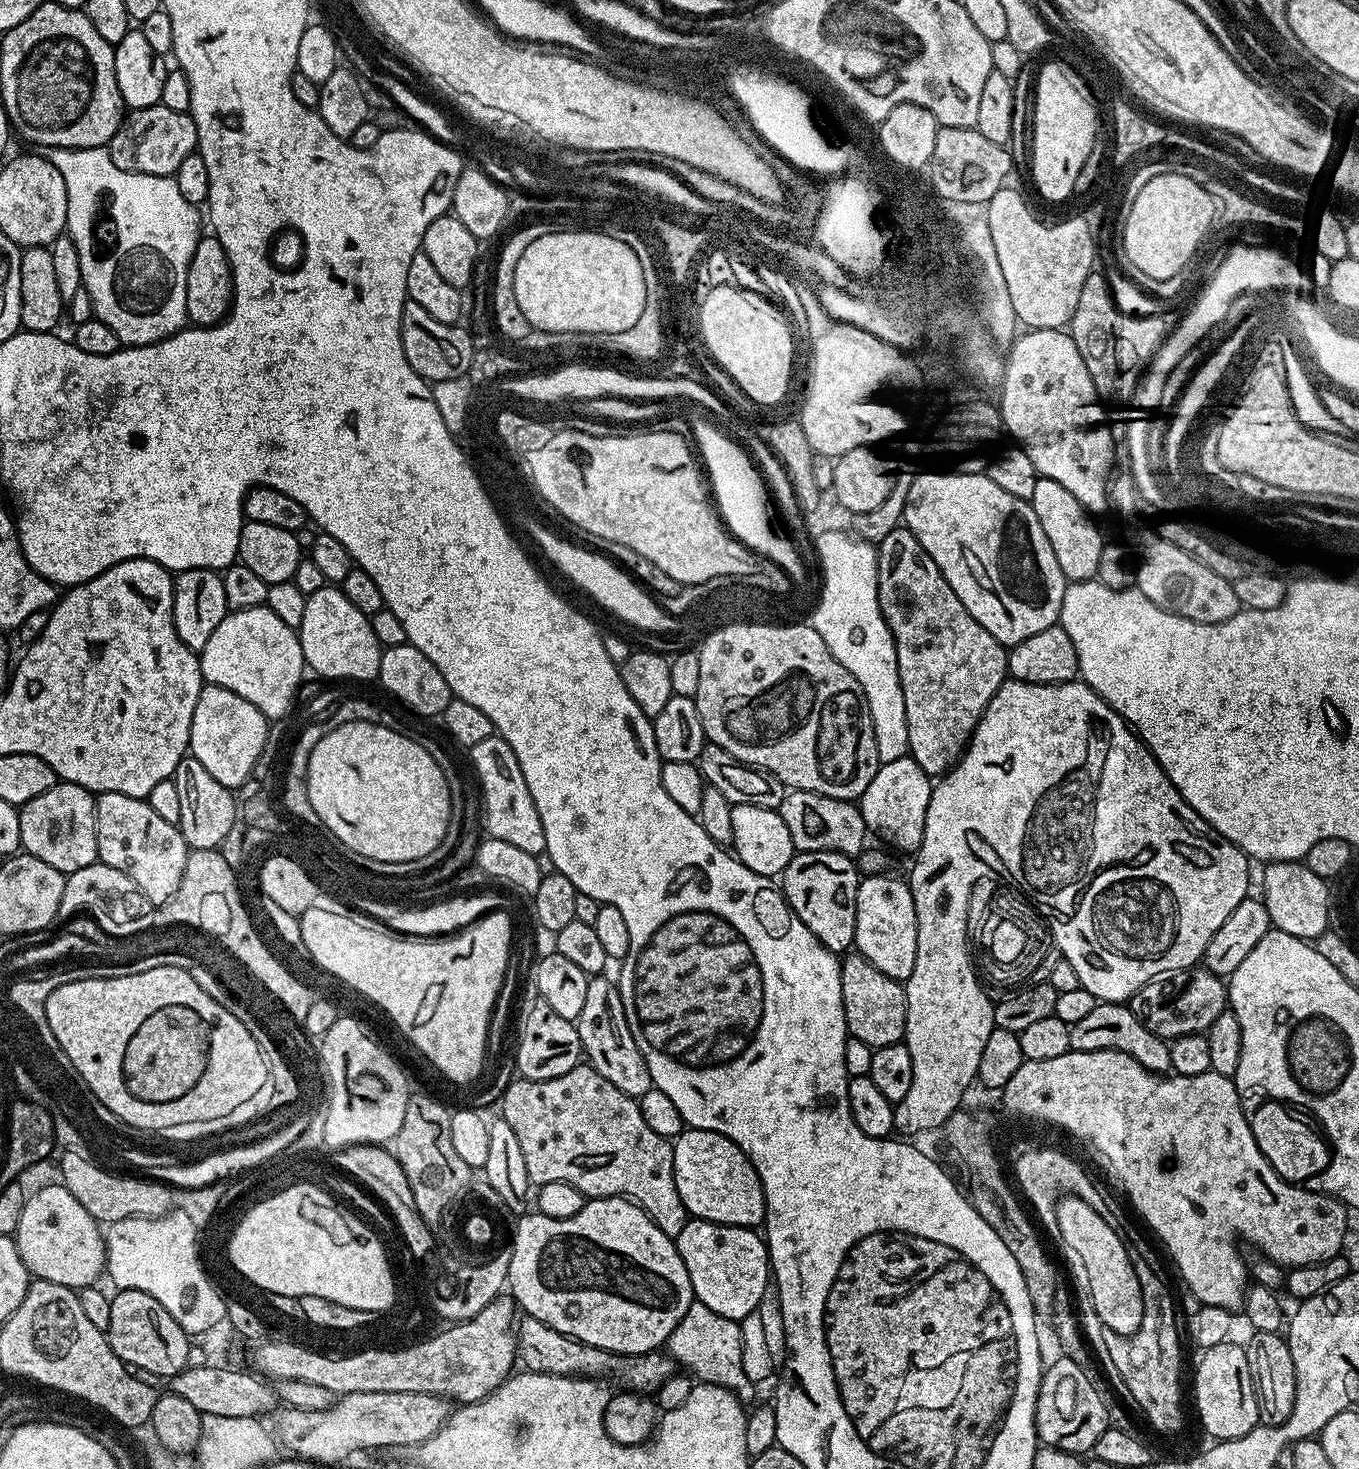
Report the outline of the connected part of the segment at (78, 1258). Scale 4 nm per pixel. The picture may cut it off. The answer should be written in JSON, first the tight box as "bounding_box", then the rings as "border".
{"bounding_box":[14,1183,106,1290],"border":[[[55,1183],[38,1189],[33,1196],[31,1193],[25,1199],[22,1218],[18,1218],[14,1239],[22,1262],[35,1279],[58,1282],[58,1286],[79,1290],[95,1285],[105,1271],[106,1240],[102,1235],[101,1225],[89,1214],[86,1206],[82,1206],[82,1202],[78,1202],[78,1198],[74,1198],[74,1194],[70,1194],[70,1190],[63,1183]]]}

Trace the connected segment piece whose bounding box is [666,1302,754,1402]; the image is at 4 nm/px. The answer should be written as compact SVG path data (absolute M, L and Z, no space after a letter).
M694 1302L690 1310L686 1310L682 1322L674 1326L666 1351L681 1369L687 1370L697 1381L727 1388L733 1396L744 1402L751 1398L754 1381L742 1366L742 1334L739 1320L722 1318L722 1314L714 1314L710 1306Z

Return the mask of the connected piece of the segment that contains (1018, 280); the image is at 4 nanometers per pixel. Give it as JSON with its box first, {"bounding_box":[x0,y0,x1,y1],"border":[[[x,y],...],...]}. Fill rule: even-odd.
{"bounding_box":[986,186,1098,329],"border":[[[1005,186],[990,198],[986,205],[986,217],[990,226],[991,237],[994,238],[994,250],[997,251],[999,266],[998,276],[1004,280],[1009,291],[1019,323],[1025,329],[1059,328],[1071,325],[1072,315],[1078,306],[1078,298],[1082,294],[1082,282],[1094,271],[1098,260],[1093,229],[1088,229],[1084,220],[1064,220],[1061,224],[1043,224],[1028,209],[1024,196],[1015,192],[1011,186]]]}

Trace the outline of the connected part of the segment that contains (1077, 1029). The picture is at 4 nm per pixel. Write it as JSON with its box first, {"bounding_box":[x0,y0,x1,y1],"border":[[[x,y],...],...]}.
{"bounding_box":[1070,1003,1171,1074],"border":[[[1097,1003],[1096,1009],[1082,1018],[1082,1022],[1070,1027],[1070,1046],[1074,1052],[1093,1052],[1094,1050],[1118,1050],[1130,1054],[1148,1072],[1164,1074],[1171,1069],[1169,1041],[1156,1036],[1123,1003]]]}

